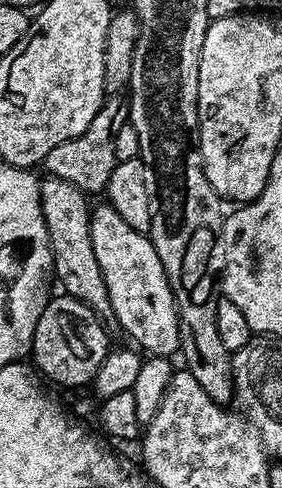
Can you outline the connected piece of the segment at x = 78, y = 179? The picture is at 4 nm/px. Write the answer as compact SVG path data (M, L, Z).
M123 95L108 96L97 111L93 123L89 123L89 127L81 131L81 135L53 147L53 151L49 151L49 155L45 155L45 159L41 162L42 168L47 168L50 176L75 185L83 194L102 194L109 183L109 175L113 175L117 164L115 136L128 121L128 98Z

